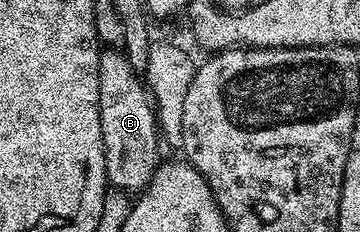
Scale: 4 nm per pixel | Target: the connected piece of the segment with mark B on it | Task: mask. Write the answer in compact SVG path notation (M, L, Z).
M119 50L102 51L99 62L99 118L103 132L103 152L105 153L105 177L108 185L114 190L140 192L153 179L163 155L157 149L162 149L163 142L157 129L156 109L150 93L140 78L138 71L131 68L124 53Z

